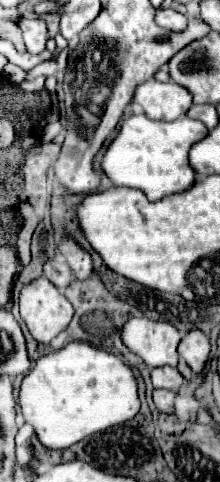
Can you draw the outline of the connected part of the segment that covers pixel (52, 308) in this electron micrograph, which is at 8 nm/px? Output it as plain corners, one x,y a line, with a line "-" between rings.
44,276
28,282
20,290
20,316
38,342
50,344
68,326
72,314
72,304

